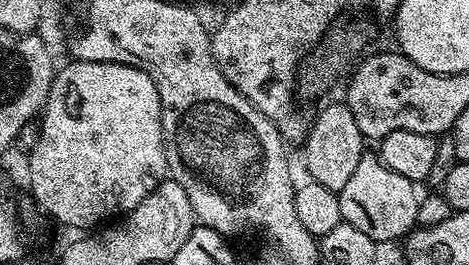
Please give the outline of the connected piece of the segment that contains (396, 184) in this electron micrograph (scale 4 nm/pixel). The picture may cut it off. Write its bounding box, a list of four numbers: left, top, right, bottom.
[338,153,419,245]

